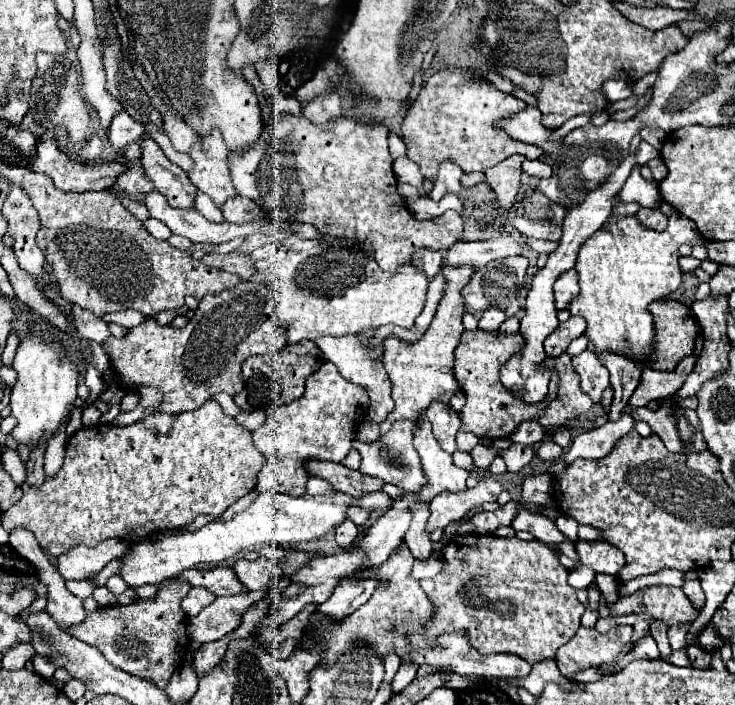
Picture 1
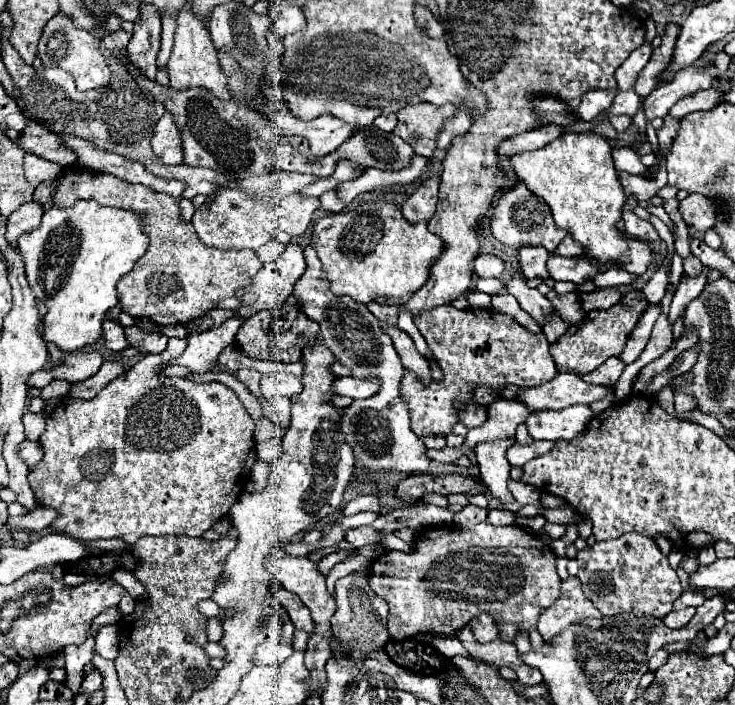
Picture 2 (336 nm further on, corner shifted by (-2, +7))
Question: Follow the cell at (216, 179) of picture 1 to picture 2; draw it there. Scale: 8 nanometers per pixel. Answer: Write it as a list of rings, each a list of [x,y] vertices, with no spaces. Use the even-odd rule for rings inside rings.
[[[184,7],[178,13],[178,25],[176,25],[176,35],[174,35],[174,49],[168,61],[168,75],[170,75],[170,85],[176,91],[184,91],[190,87],[202,87],[208,89],[214,97],[230,101],[230,91],[228,91],[228,77],[220,67],[220,61],[216,57],[216,51],[212,47],[210,33],[206,25],[190,13],[188,7]]]

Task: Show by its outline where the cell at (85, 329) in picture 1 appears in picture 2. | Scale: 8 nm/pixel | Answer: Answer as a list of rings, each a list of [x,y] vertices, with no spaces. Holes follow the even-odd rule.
[[[112,309],[112,311],[106,313],[106,319],[102,321],[104,343],[112,351],[122,351],[122,349],[128,347],[128,341],[124,337],[124,327],[120,325],[118,315],[120,315],[120,309]]]

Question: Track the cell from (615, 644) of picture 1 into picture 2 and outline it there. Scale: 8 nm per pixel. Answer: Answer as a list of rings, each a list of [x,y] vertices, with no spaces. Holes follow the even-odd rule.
[[[568,577],[566,581],[562,581],[560,599],[556,599],[554,605],[540,615],[538,633],[548,643],[560,631],[568,629],[568,625],[580,619],[592,619],[592,617],[602,617],[602,613],[592,605],[592,601],[584,597],[578,577]]]

